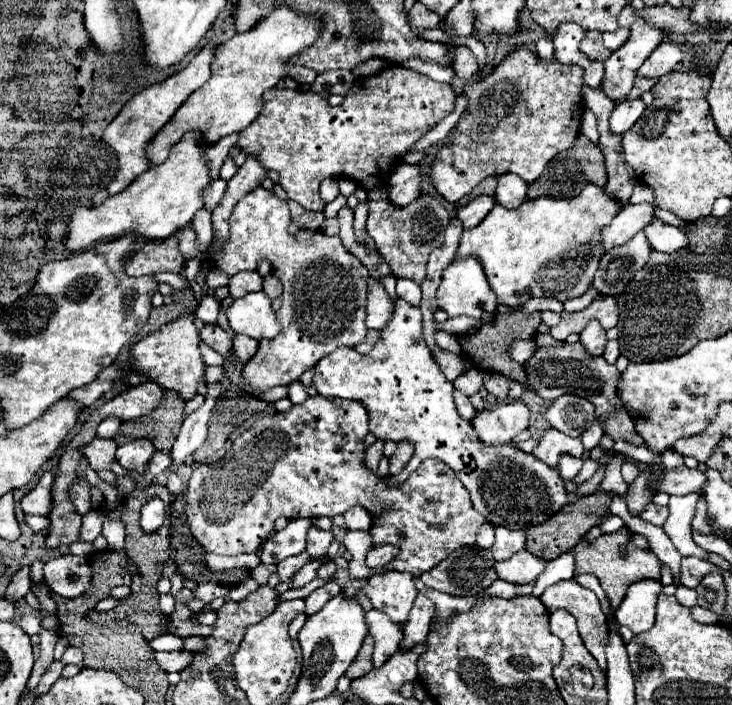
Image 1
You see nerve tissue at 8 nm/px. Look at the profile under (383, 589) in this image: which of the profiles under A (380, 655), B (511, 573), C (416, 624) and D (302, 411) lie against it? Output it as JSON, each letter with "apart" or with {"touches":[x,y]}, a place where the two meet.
{"A":{"touches":[388,615]},"B":"apart","C":{"touches":[411,609]},"D":{"touches":[402,571]}}

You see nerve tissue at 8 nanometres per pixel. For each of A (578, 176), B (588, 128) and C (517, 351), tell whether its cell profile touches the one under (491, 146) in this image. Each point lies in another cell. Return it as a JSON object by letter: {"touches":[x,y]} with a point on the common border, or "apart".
{"A":{"touches":[552,158]},"B":{"touches":[580,120]},"C":"apart"}

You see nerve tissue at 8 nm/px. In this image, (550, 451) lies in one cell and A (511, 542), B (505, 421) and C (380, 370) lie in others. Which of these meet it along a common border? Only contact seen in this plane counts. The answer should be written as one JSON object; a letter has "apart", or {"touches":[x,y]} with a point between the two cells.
{"A":"apart","B":"apart","C":{"touches":[542,461]}}

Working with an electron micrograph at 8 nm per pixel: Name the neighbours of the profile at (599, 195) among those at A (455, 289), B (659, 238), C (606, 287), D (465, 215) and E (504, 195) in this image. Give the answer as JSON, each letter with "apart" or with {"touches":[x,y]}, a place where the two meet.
{"A":{"touches":[485,273]},"B":"apart","C":{"touches":[597,267]},"D":{"touches":[483,218]},"E":{"touches":[511,208]}}

